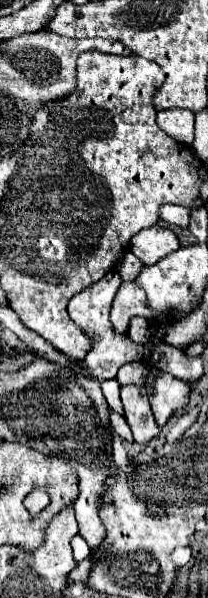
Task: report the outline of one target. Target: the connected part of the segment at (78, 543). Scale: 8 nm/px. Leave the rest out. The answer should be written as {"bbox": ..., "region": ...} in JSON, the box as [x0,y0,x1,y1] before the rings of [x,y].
{"bbox":[71,534,90,562],"region":[[[77,534],[75,538],[72,538],[71,547],[73,558],[76,562],[81,562],[90,554],[89,545],[85,542],[85,538],[83,538],[83,536],[79,536],[79,534]]]}

